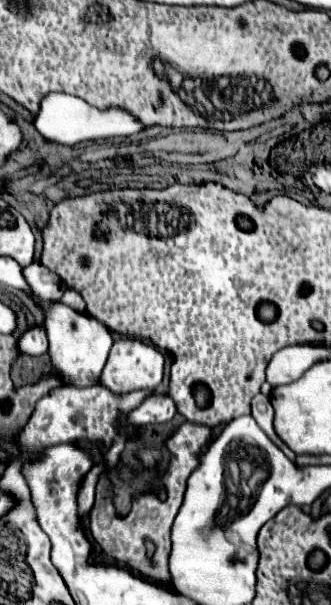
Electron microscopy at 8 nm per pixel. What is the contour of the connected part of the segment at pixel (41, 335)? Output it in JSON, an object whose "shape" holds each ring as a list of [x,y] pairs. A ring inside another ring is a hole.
{"shape":[[[36,325],[30,331],[26,331],[18,339],[18,347],[22,353],[28,353],[28,355],[44,355],[48,351],[48,339],[46,339],[44,325]]]}

